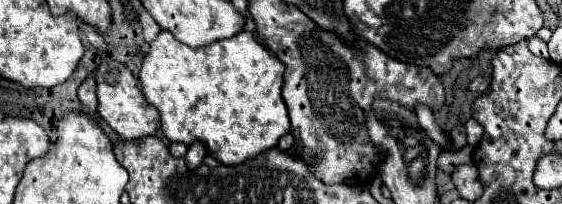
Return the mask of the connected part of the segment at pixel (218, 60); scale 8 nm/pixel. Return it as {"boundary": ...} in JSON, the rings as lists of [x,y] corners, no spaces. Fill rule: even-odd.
{"boundary":[[[160,31],[144,55],[138,79],[144,97],[160,111],[160,127],[168,141],[186,145],[200,141],[206,149],[210,149],[210,155],[224,165],[244,163],[246,159],[252,159],[276,147],[280,137],[290,131],[288,109],[280,91],[284,79],[284,63],[268,49],[264,49],[248,31],[200,49],[192,49],[180,43],[170,31]]]}

